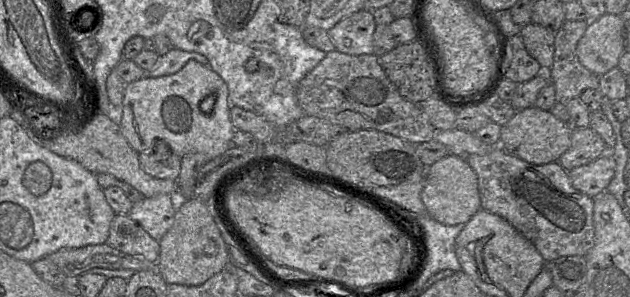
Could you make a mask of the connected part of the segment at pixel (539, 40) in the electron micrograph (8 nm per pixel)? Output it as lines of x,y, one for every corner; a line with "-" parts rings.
535,23
522,26
519,33
527,52
548,71
553,64
555,33

